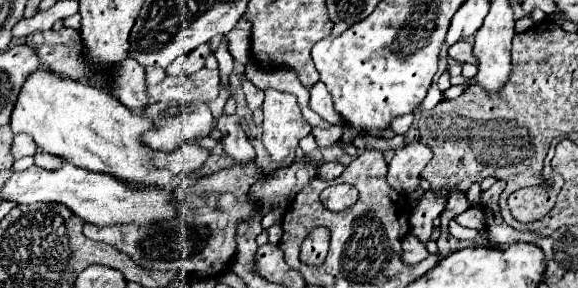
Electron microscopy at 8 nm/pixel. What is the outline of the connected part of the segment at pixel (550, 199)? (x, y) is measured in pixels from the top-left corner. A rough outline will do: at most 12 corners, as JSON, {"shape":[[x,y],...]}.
{"shape":[[551,142],[542,175],[553,189],[527,187],[507,200],[521,223],[543,219],[555,205],[562,176],[552,170],[557,143]]}

